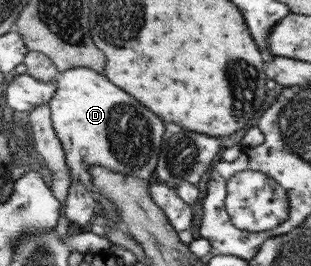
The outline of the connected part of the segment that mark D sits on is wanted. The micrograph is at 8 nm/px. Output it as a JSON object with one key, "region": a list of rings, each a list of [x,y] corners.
{"region":[[[87,67],[72,68],[61,73],[56,80],[58,92],[50,102],[54,125],[58,136],[64,142],[68,162],[77,179],[75,187],[70,189],[65,213],[71,229],[80,227],[80,232],[88,233],[91,224],[97,219],[99,209],[91,167],[102,165],[129,177],[152,179],[156,173],[156,161],[159,161],[158,153],[161,153],[164,125],[152,111],[146,109],[146,105],[140,105],[138,99],[134,99],[130,93],[112,83],[105,73],[98,70]]]}

